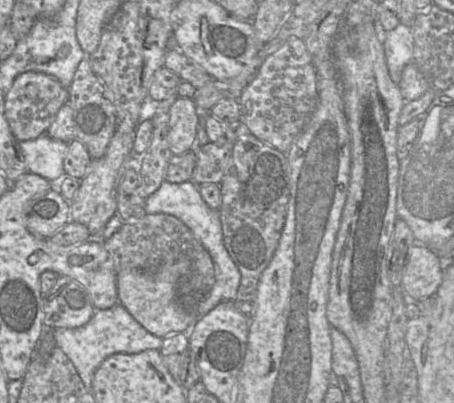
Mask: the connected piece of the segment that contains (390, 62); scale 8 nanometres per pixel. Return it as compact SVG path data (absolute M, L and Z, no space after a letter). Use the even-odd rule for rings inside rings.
M399 24L393 30L382 32L382 44L390 78L398 84L405 65L413 61L414 39L411 25Z

